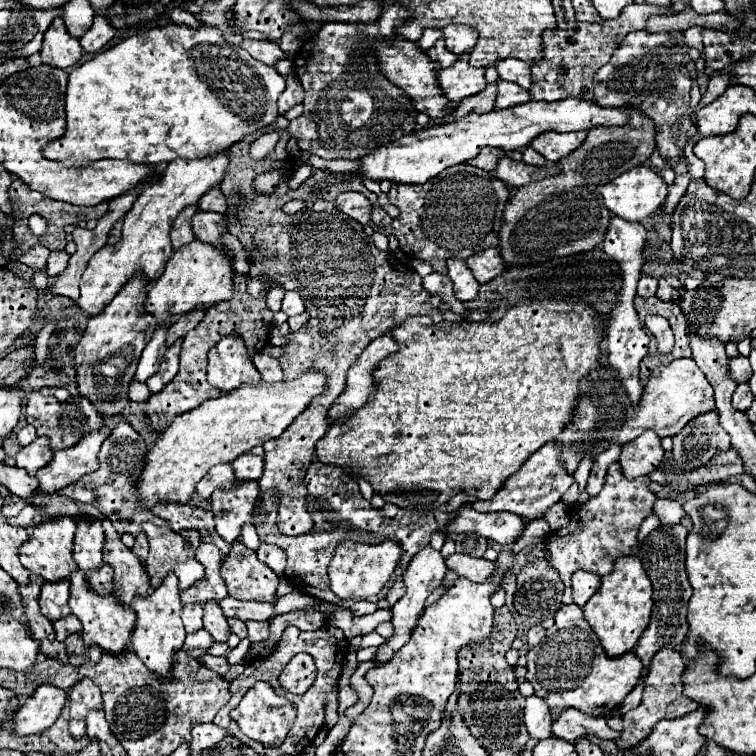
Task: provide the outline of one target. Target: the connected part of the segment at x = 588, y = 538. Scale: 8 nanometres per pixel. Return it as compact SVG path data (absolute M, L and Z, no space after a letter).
M618 462L610 464L606 474L606 484L598 496L592 496L586 504L580 504L570 516L570 524L546 538L546 546L550 550L548 564L560 574L562 582L570 586L570 576L576 570L594 572L598 576L612 572L612 562L620 556L638 554L638 528L644 518L652 512L652 504L656 500L650 490L650 478L640 476L636 480L628 480Z

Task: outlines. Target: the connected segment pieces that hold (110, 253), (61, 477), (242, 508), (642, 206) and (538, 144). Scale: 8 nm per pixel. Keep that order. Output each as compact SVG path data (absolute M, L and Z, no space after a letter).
M230 150L220 152L220 156L206 156L204 160L172 160L172 164L168 164L166 170L154 182L142 188L132 210L124 216L120 242L98 250L90 258L88 268L82 274L78 304L86 314L96 316L120 292L120 288L130 280L134 272L140 270L150 280L156 280L164 272L164 264L172 256L172 222L184 208L196 204L204 192L222 182L228 168L228 160Z
M104 430L90 432L76 446L54 452L52 462L36 472L36 478L40 482L38 490L54 494L56 490L94 472L98 462L98 450L106 436L108 434Z
M246 480L244 484L240 482L234 482L232 488L222 488L222 490L216 490L212 494L212 514L214 514L214 522L216 522L216 532L226 540L226 542L236 542L238 536L240 536L240 528L242 524L246 522L254 522L252 520L252 514L256 512L256 502L260 500L260 488L258 488L258 482L256 480Z
M642 164L642 166L636 166L628 172L624 172L622 176L614 178L612 182L600 186L598 192L602 194L604 204L612 214L616 214L618 218L628 220L628 222L642 222L644 218L652 216L656 212L656 208L664 202L664 198L668 194L668 186L650 166Z
M544 132L544 136L536 136L536 140L532 140L532 148L536 152L540 152L546 160L556 162L564 156L568 156L570 152L574 152L586 138L586 132Z

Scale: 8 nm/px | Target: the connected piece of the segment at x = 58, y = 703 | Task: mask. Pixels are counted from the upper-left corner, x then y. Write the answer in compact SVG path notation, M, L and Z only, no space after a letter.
M50 684L38 686L36 692L28 696L24 704L20 704L18 710L14 712L10 720L12 732L18 736L26 736L48 730L60 716L64 702L66 702L64 690Z

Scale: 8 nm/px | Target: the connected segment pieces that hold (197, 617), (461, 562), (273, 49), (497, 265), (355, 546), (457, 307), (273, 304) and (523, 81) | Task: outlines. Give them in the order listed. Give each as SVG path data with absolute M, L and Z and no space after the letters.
M184 604L184 627L186 632L196 632L198 628L203 628L203 608L200 604Z
M452 554L446 558L448 570L454 570L458 576L468 578L472 582L484 582L494 572L494 562L488 562L484 558L472 558L468 554Z
M244 40L242 48L252 58L256 58L268 66L274 66L280 58L290 58L288 54L284 54L282 48L278 48L276 42L270 42L270 40Z
M486 248L478 254L472 254L468 260L466 260L468 268L474 272L474 278L484 284L484 282L490 282L492 278L500 276L504 272L504 262L500 258L500 252L498 248Z
M342 540L336 546L334 558L328 566L330 590L338 598L352 598L352 600L366 600L370 596L376 596L390 580L400 560L400 554L402 554L402 548L394 540L382 540L380 544L360 544L354 540Z
M432 272L428 276L424 276L424 288L432 294L432 296L438 296L444 304L452 306L450 310L460 314L460 316L466 316L466 308L462 306L460 300L454 298L454 292L452 292L452 282L448 280L448 276L444 274L438 274L438 272Z
M280 287L272 288L266 295L266 303L272 312L278 312L281 308L285 290Z
M504 58L504 60L496 62L496 70L498 70L498 76L502 80L516 82L522 88L530 90L530 84L532 84L532 78L530 78L530 62L520 62L516 58Z

